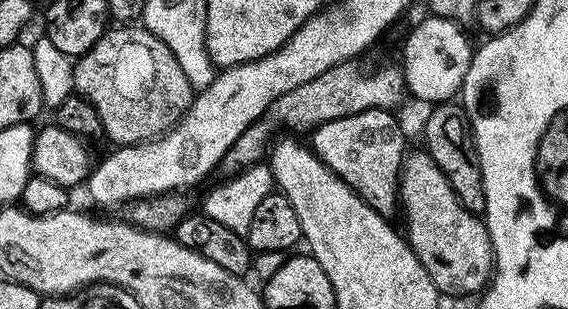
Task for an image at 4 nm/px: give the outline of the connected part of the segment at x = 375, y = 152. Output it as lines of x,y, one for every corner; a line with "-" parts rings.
364,110
324,122
311,134
311,149
317,159
382,216
389,216
392,210
398,209
401,163
407,153
405,134
397,123
397,116
387,110

